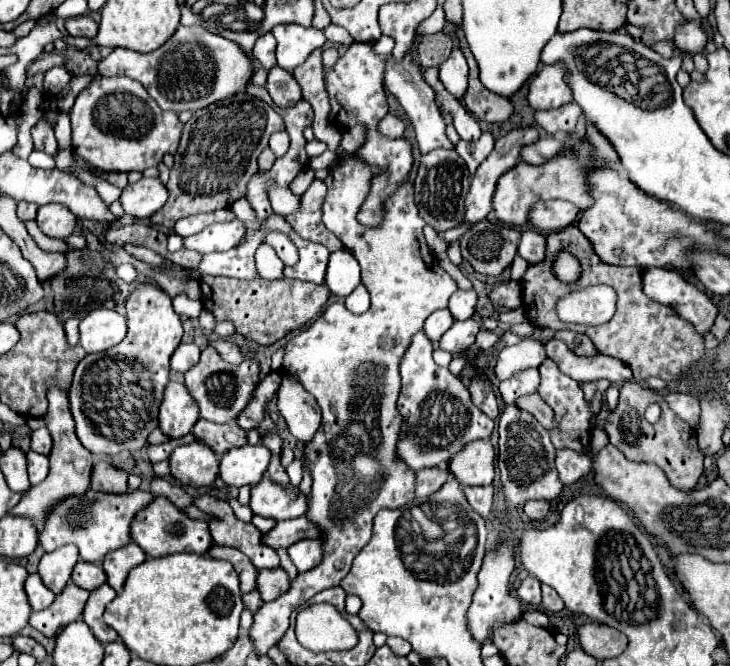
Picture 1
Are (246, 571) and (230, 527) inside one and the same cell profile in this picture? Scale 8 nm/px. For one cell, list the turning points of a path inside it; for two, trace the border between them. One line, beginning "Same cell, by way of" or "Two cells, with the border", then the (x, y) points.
Two cells, with the border (213, 543), (223, 547), (237, 548), (259, 569)

